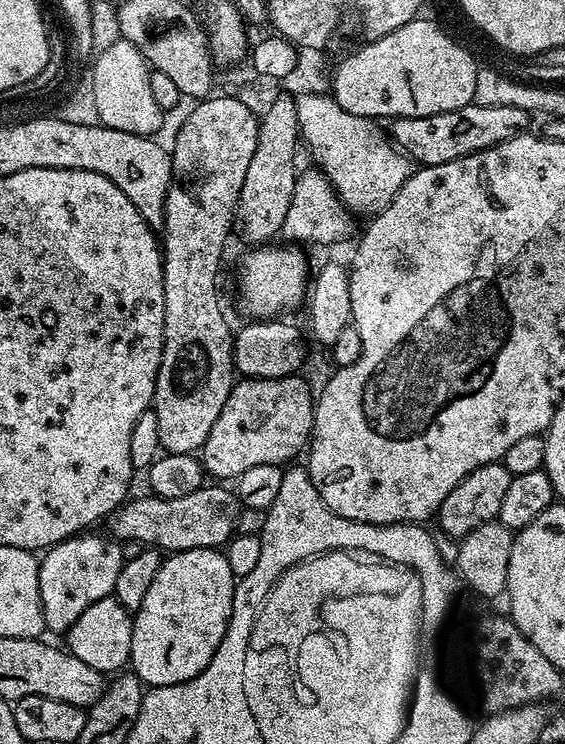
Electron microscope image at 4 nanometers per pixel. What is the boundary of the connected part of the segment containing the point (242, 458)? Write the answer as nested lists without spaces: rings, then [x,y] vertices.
[[[293,374],[283,379],[244,378],[233,383],[232,393],[226,398],[222,414],[218,414],[202,449],[202,463],[209,477],[221,476],[222,479],[231,481],[251,467],[263,464],[280,466],[284,464],[283,460],[298,455],[300,447],[302,452],[312,434],[314,396],[308,393],[307,382],[298,377],[299,375]]]

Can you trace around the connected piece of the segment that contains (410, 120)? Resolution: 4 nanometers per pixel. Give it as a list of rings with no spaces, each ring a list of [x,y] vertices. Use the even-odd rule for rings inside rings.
[[[475,102],[459,108],[457,112],[443,112],[437,116],[409,116],[395,121],[396,124],[391,135],[395,143],[404,147],[420,166],[429,164],[445,164],[450,160],[460,160],[465,156],[471,156],[474,152],[480,152],[505,140],[511,140],[520,119],[525,118],[526,112],[522,109],[511,108],[502,105],[478,105]]]

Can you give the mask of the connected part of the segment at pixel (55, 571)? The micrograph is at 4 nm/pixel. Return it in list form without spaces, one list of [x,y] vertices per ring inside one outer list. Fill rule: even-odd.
[[[78,534],[47,549],[39,561],[40,608],[45,629],[67,633],[72,623],[94,602],[113,595],[122,563],[121,545],[100,536]]]

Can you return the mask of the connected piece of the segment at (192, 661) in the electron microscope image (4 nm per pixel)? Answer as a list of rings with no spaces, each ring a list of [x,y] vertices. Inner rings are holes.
[[[195,548],[173,552],[161,563],[132,622],[130,668],[142,685],[184,684],[204,671],[228,629],[233,591],[234,577],[223,551]]]

